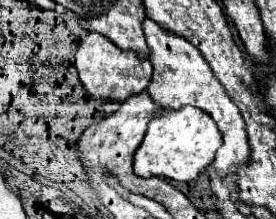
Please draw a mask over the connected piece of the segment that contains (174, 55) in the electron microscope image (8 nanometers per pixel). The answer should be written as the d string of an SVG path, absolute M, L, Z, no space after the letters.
M147 18L143 22L143 30L145 30L145 38L147 44L151 48L151 64L153 64L153 78L151 84L147 88L149 96L153 98L153 102L157 102L163 108L183 108L183 106L195 106L203 112L207 112L221 136L223 136L223 144L215 154L213 166L225 174L229 174L225 178L225 186L229 190L233 190L233 198L237 198L237 184L235 184L235 174L229 172L231 166L241 166L243 162L247 162L249 158L249 144L247 144L247 132L245 132L245 122L241 118L239 108L233 104L233 100L227 96L225 88L221 86L221 82L215 78L213 70L209 68L209 64L205 62L205 58L201 56L201 52L185 38L179 38L167 30L163 30L157 22L153 22L151 18Z

